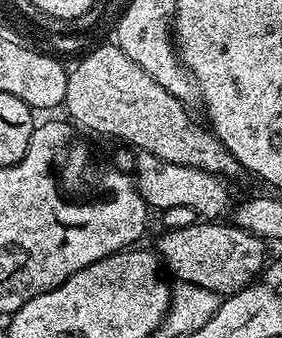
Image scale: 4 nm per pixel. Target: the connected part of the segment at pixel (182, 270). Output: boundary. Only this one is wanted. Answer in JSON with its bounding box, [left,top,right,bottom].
[159,223,266,295]

